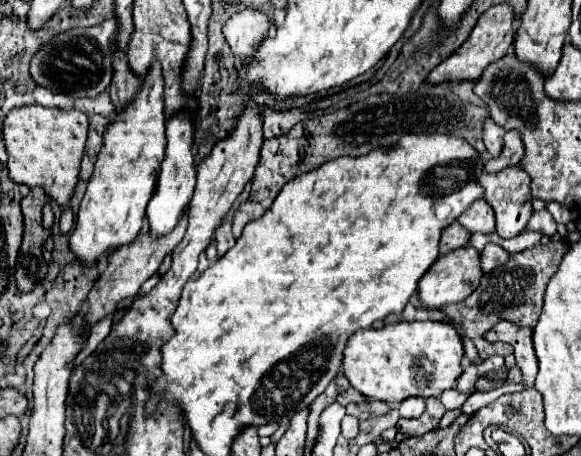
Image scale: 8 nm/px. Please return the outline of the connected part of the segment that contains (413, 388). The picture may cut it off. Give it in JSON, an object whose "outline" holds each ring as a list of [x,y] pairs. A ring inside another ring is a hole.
{"outline":[[[397,322],[351,336],[345,348],[343,372],[351,386],[369,400],[399,404],[409,396],[439,398],[463,374],[463,356],[463,340],[449,322]]]}

